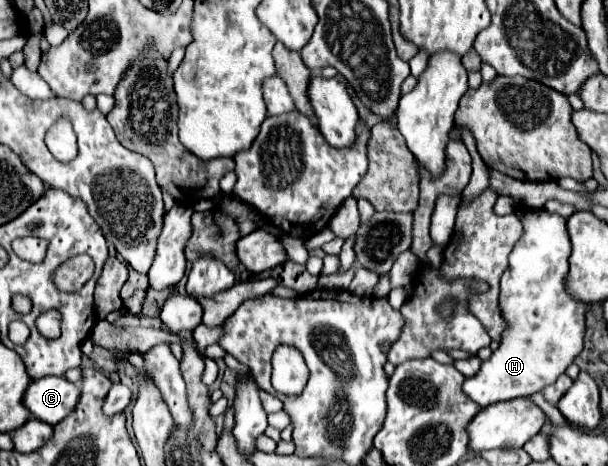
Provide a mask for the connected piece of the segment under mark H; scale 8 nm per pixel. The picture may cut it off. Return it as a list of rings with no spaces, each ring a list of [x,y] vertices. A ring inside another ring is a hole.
[[[519,209],[517,215],[525,233],[509,255],[509,271],[501,277],[501,311],[507,321],[507,331],[499,349],[463,383],[463,391],[481,407],[531,397],[565,373],[583,349],[587,305],[571,299],[565,289],[567,259],[571,253],[565,231],[567,221],[545,209]]]

